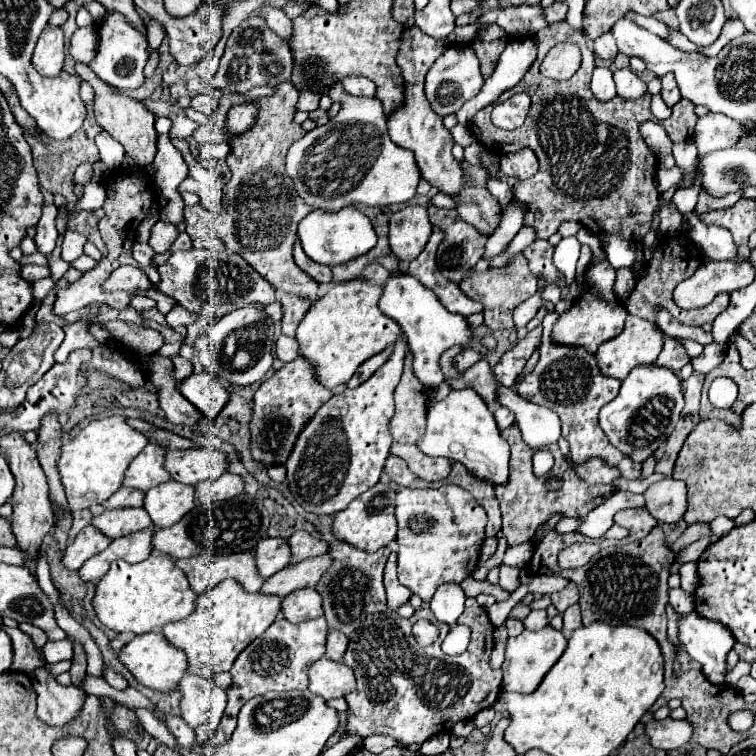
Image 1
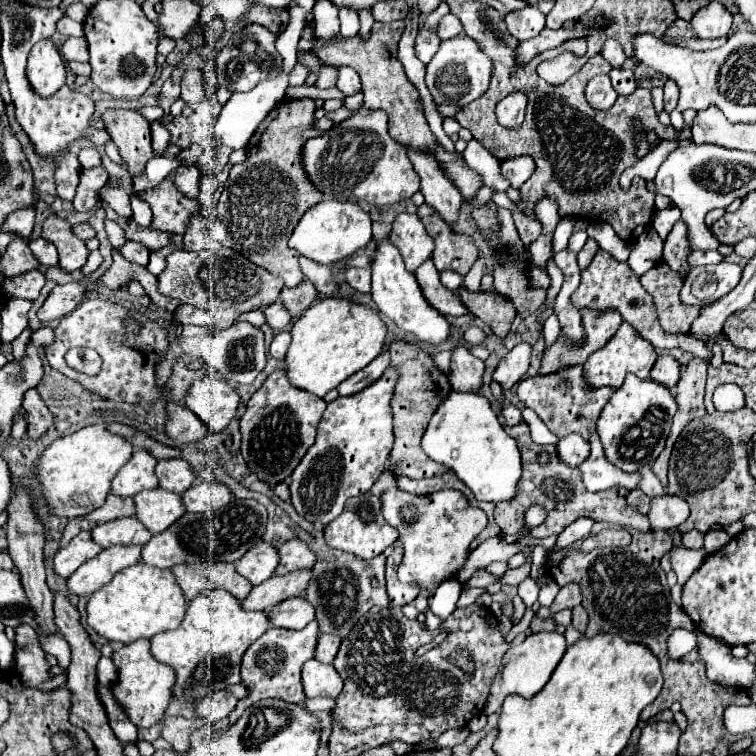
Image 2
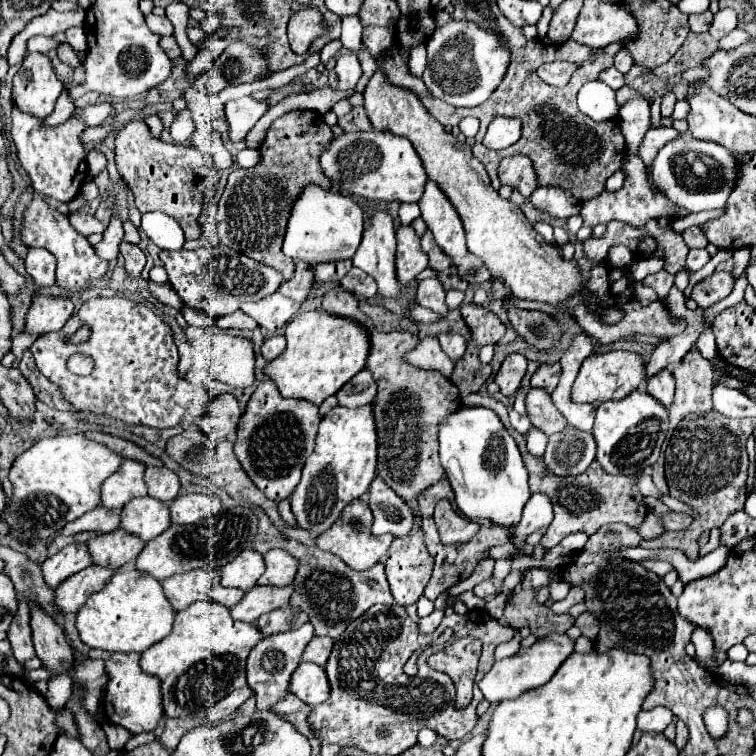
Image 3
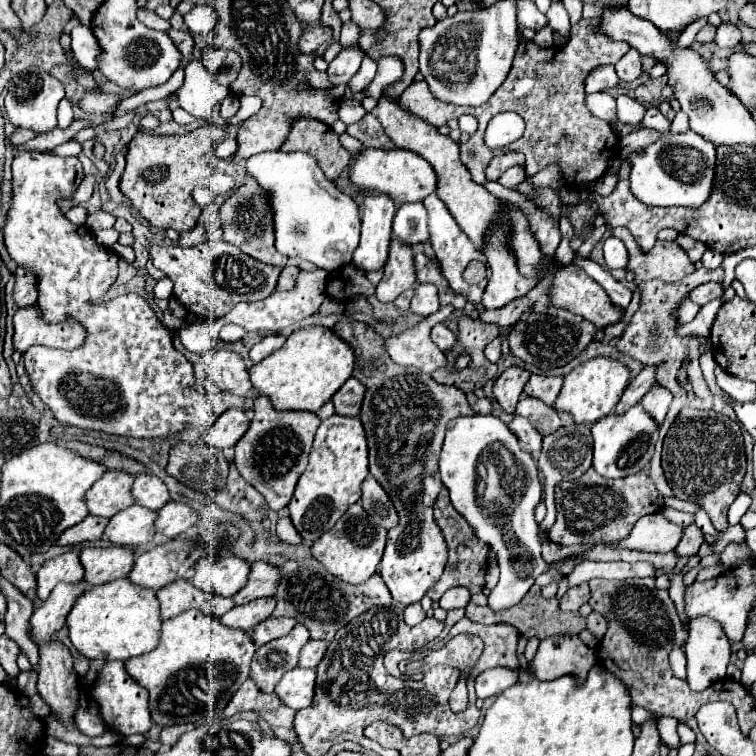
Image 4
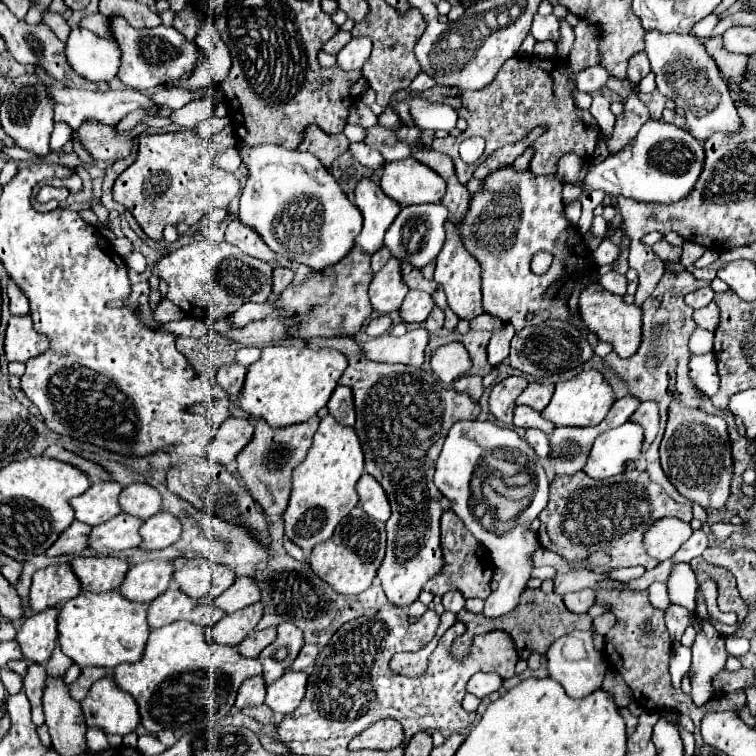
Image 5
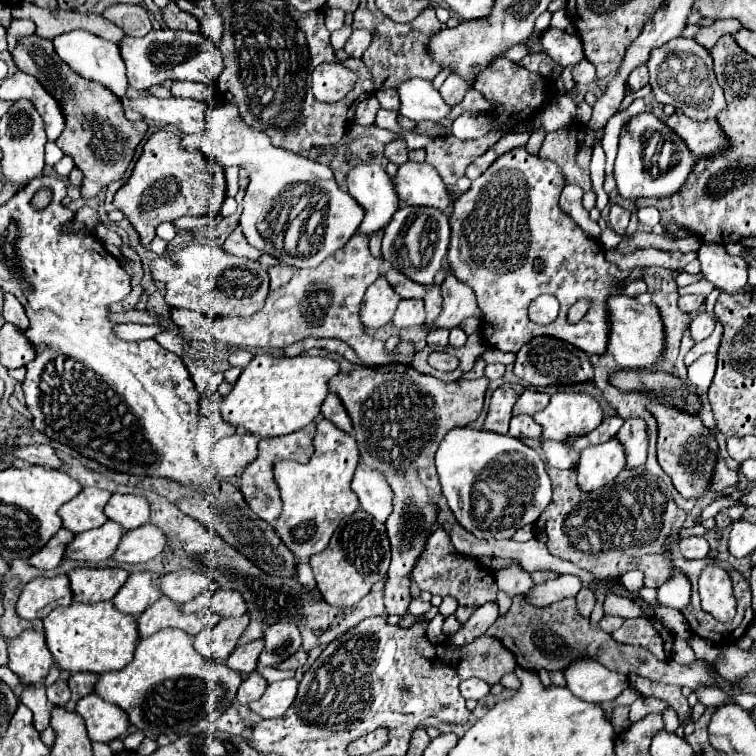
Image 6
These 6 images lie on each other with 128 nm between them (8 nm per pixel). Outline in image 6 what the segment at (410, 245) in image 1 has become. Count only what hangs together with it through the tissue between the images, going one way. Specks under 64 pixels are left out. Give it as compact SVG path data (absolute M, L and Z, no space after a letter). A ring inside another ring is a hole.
M382 274L368 290L362 302L362 322L364 326L370 328L380 328L386 322L392 320L398 304L400 304L400 296L396 296L396 290L390 286L390 282L386 280L386 276Z

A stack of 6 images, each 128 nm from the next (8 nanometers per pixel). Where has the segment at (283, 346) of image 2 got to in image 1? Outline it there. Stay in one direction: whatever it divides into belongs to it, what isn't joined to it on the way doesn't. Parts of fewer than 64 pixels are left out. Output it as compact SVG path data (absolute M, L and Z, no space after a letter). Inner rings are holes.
M280 336L276 340L276 356L282 360L282 362L290 362L298 356L298 342L296 338L288 338L288 336Z

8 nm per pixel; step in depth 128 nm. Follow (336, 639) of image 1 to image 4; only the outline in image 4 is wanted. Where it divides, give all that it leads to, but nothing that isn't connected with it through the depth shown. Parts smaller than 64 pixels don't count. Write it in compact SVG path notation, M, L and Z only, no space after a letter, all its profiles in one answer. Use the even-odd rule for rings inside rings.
M310 640L310 642L302 648L302 652L300 652L300 662L298 662L298 664L304 666L304 668L316 668L316 666L320 664L324 652L326 652L326 646L328 646L328 642L324 642L324 640Z

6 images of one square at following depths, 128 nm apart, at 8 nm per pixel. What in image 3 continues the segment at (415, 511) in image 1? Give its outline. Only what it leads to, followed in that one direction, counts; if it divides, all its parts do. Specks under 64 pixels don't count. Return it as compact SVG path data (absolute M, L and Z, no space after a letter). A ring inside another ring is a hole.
M380 478L370 484L370 510L374 514L374 534L390 532L394 536L408 536L414 526L410 506ZM446 498L436 504L434 520L436 520L436 526L438 526L440 542L444 546L464 544L464 542L472 540L480 530L478 522L474 522L474 520L470 520L466 516L460 516Z

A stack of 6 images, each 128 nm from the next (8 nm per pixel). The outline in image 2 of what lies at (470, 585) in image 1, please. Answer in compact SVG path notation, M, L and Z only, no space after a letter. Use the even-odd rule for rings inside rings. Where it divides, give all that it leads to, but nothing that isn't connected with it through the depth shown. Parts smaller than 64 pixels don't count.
M467 588L462 590L462 596L458 600L458 606L468 606L472 602L476 602L476 598L480 598L482 594L486 594L484 588Z

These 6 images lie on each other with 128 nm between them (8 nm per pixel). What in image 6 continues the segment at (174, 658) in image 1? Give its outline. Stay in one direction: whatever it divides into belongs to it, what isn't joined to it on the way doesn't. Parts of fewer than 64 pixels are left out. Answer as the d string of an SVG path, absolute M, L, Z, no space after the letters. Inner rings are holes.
M96 692L78 700L76 710L86 722L90 740L110 742L110 740L126 734L126 730L130 726L128 714L122 708L118 708L116 704L110 704L104 698L100 698Z

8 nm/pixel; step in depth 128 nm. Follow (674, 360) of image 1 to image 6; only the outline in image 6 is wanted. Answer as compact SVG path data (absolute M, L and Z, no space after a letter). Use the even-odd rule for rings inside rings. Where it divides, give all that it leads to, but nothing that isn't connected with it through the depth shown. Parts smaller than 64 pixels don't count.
M628 418L624 420L620 432L620 442L628 450L628 466L640 466L646 462L648 452L648 426L642 418Z

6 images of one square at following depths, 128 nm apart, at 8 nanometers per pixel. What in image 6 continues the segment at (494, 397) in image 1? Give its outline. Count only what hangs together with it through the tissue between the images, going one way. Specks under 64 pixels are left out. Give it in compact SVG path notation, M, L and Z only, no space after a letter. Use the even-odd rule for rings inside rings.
M400 208L396 216L392 216L388 228L384 230L384 240L382 240L382 256L384 260L392 266L404 272L410 280L416 280L418 284L428 284L430 292L424 296L424 306L426 306L426 324L434 324L436 318L442 312L442 296L440 288L432 286L434 284L434 274L442 268L446 250L450 242L450 226L448 226L448 216L442 210L436 208Z

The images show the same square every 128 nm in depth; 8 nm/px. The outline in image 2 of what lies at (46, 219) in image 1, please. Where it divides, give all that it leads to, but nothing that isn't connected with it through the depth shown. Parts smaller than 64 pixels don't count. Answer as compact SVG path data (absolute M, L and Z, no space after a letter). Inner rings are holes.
M36 238L30 244L30 250L40 260L40 264L46 264L46 266L56 266L58 264L58 250L56 250L56 246L50 240Z

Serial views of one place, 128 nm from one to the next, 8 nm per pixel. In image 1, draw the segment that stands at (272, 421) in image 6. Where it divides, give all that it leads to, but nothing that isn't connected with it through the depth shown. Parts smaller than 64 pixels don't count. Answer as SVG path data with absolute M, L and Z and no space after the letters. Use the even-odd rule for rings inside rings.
M352 278L338 282L330 292L316 300L306 312L296 330L300 354L310 362L316 362L318 380L326 388L346 384L356 368L370 356L382 352L388 344L394 344L402 328L380 312L378 300L382 296L382 284L370 284L366 278Z

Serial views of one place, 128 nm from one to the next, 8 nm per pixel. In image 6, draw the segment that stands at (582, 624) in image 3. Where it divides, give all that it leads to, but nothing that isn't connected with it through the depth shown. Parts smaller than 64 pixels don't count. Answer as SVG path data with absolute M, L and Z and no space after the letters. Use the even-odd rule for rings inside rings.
M604 616L604 618L600 620L600 628L602 628L604 632L612 634L616 628L620 628L622 622L624 622L624 618L620 618L620 616Z

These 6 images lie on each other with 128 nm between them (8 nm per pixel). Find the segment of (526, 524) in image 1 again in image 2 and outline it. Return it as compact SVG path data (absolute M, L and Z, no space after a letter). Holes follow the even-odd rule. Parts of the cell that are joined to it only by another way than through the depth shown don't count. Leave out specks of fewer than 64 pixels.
M520 422L516 426L506 426L506 434L508 436L514 436L514 440L520 444L522 478L518 482L516 496L512 500L498 502L496 504L496 510L494 510L496 524L500 526L504 535L516 536L516 534L522 534L522 528L524 528L524 512L530 506L534 506L534 504L538 504L538 506L542 506L546 510L546 520L540 526L528 530L528 536L534 536L534 538L546 538L550 534L560 534L566 526L570 526L580 516L590 516L594 520L606 520L606 522L612 522L612 524L618 524L618 526L632 526L632 528L636 528L640 532L648 532L650 530L648 516L642 516L638 512L630 512L626 508L626 504L624 504L626 492L622 492L622 488L610 488L610 490L602 490L602 492L588 492L584 488L582 480L580 480L580 472L576 468L566 466L560 460L554 444L542 446L542 444L532 442L530 428L528 428L526 422ZM542 450L552 452L552 460L550 460L548 466L540 466L536 462L536 454L542 452Z

